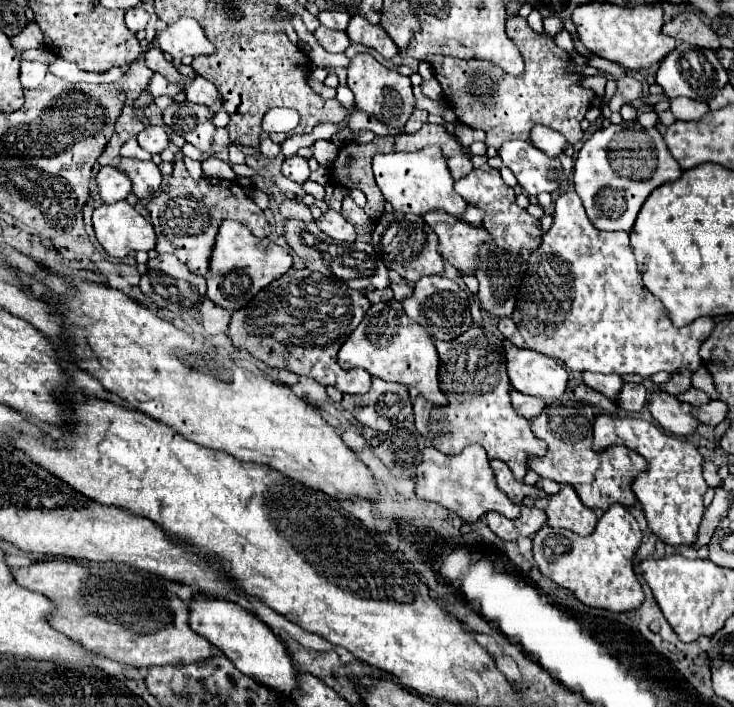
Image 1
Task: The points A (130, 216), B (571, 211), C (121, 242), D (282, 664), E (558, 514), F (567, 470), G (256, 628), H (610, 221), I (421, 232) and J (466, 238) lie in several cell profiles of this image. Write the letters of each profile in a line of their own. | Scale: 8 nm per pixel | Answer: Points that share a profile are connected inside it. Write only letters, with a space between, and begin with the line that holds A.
A C
B
D G
E
F
H
I
J

